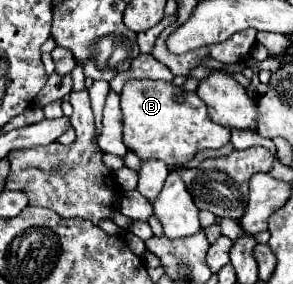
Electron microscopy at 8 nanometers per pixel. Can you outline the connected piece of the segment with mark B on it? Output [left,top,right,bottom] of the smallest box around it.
[121,80,229,164]

